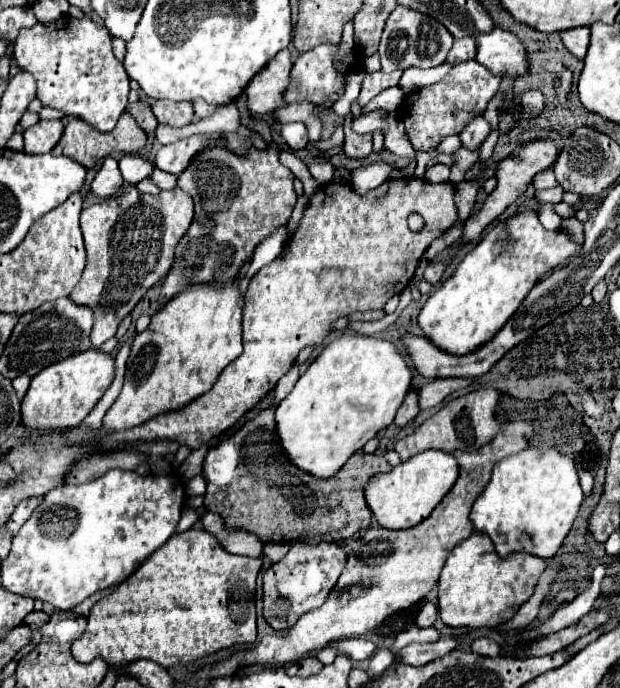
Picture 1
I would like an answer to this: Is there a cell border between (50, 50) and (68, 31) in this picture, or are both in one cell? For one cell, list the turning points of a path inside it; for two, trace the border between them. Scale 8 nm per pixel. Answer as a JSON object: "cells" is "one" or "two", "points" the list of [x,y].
{"cells":"one","points":[[60,43]]}

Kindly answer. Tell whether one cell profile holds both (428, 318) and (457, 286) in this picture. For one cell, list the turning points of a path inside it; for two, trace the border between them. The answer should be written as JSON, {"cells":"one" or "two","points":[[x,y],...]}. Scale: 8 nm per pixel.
{"cells":"one","points":[[450,309]]}

